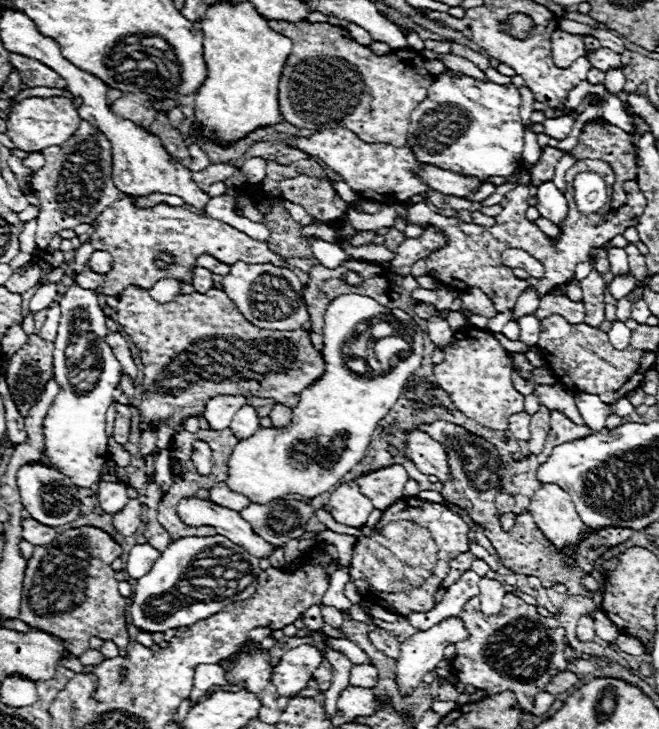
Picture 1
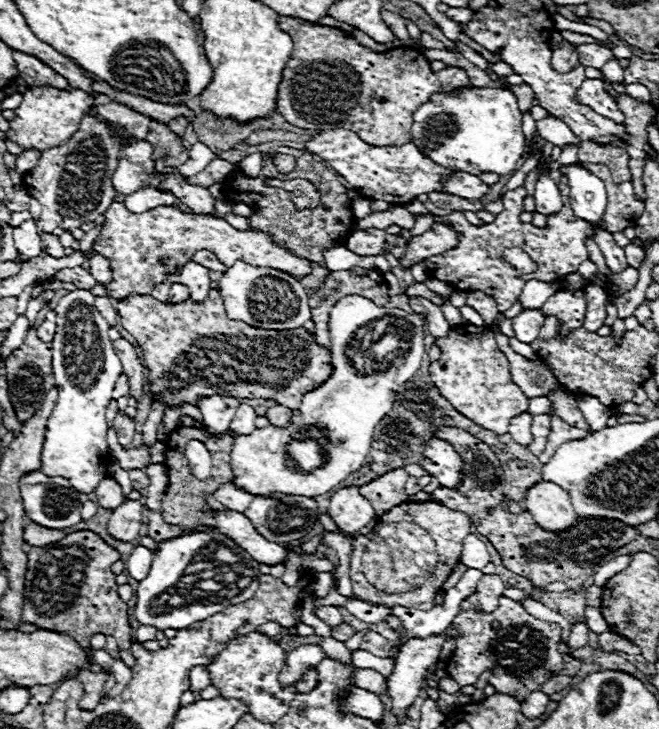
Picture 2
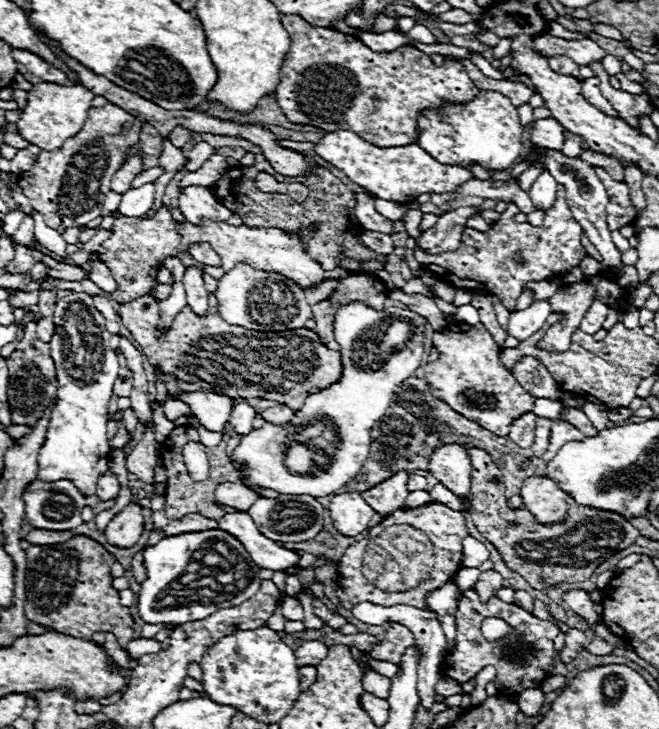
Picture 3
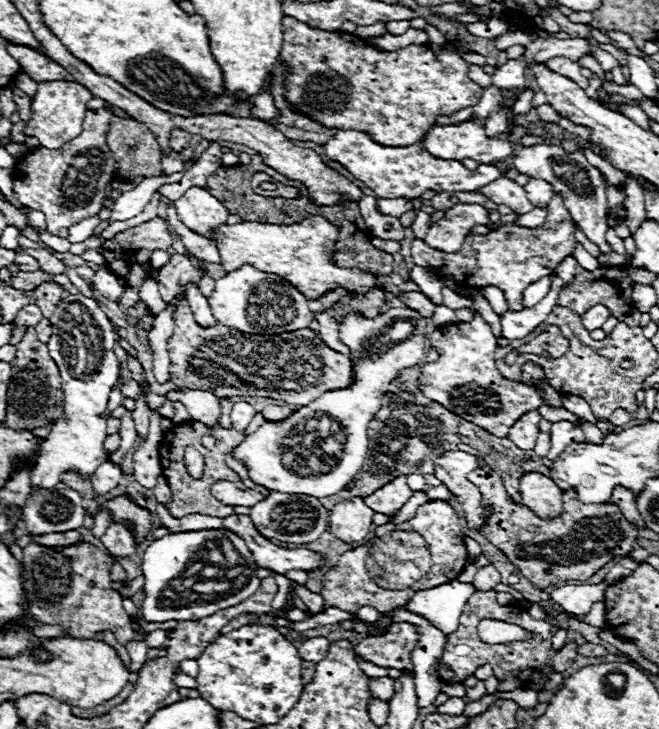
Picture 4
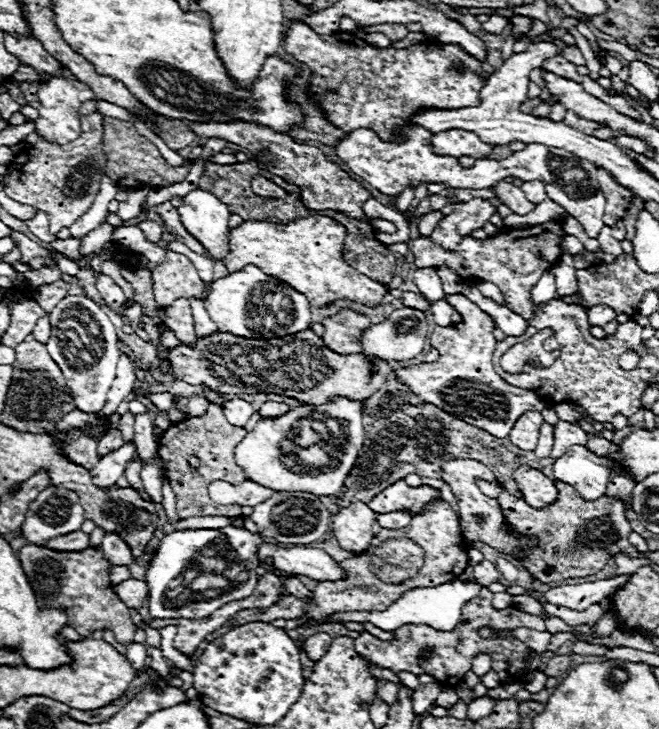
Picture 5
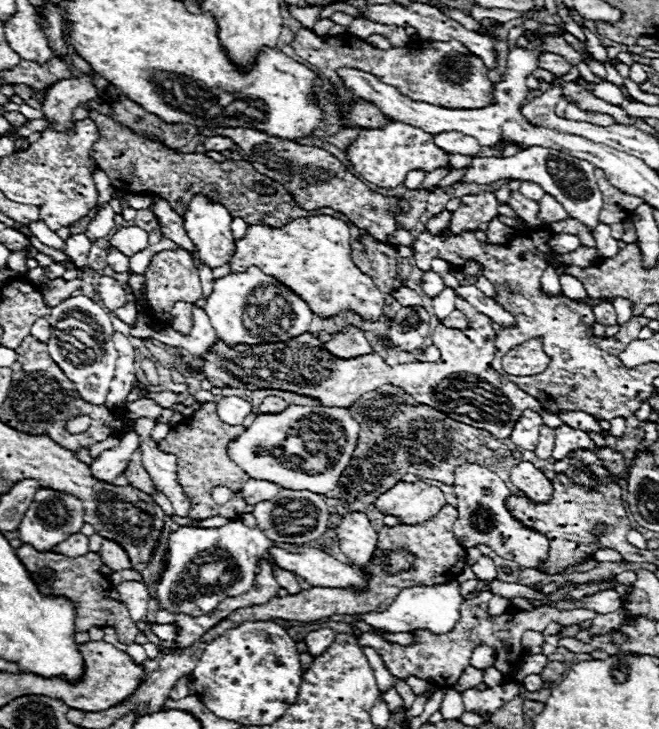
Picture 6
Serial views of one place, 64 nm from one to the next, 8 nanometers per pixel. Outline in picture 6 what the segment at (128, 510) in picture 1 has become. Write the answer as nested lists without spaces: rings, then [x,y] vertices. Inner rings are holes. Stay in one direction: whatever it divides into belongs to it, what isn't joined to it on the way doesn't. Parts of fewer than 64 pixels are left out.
[[[102,540],[100,556],[104,558],[104,564],[108,568],[112,568],[112,570],[122,570],[122,568],[130,568],[132,566],[128,562],[128,554],[124,552],[124,548],[120,548],[120,544],[116,544],[114,540]]]

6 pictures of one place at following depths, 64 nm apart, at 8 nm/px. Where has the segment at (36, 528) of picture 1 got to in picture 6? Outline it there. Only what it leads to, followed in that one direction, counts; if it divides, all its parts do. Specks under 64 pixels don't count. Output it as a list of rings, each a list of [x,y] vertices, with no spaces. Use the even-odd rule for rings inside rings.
[[[76,532],[68,540],[64,540],[64,544],[56,544],[54,550],[64,554],[64,556],[70,556],[70,558],[72,556],[82,556],[82,554],[88,552],[88,536]]]

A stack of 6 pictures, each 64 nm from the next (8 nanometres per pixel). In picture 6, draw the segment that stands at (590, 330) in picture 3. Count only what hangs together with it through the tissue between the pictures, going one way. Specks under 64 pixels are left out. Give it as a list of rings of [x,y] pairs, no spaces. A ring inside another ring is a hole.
[[[600,302],[600,304],[592,306],[592,312],[594,312],[594,318],[596,318],[598,324],[602,324],[602,326],[616,324],[616,312],[614,312],[614,306],[612,304]]]

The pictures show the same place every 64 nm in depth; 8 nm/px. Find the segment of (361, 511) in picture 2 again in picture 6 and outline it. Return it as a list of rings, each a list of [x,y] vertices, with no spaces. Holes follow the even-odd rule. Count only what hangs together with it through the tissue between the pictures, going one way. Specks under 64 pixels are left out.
[[[348,512],[336,526],[340,550],[360,568],[372,558],[378,534],[374,532],[366,512]]]

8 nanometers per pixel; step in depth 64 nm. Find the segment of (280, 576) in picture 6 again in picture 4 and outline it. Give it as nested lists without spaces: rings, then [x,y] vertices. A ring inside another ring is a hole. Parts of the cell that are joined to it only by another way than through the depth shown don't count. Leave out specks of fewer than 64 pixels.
[[[300,584],[296,586],[296,594],[302,598],[302,602],[310,608],[312,614],[320,614],[324,610],[324,598],[320,594],[314,594],[314,592],[310,592],[308,588],[304,588]]]

